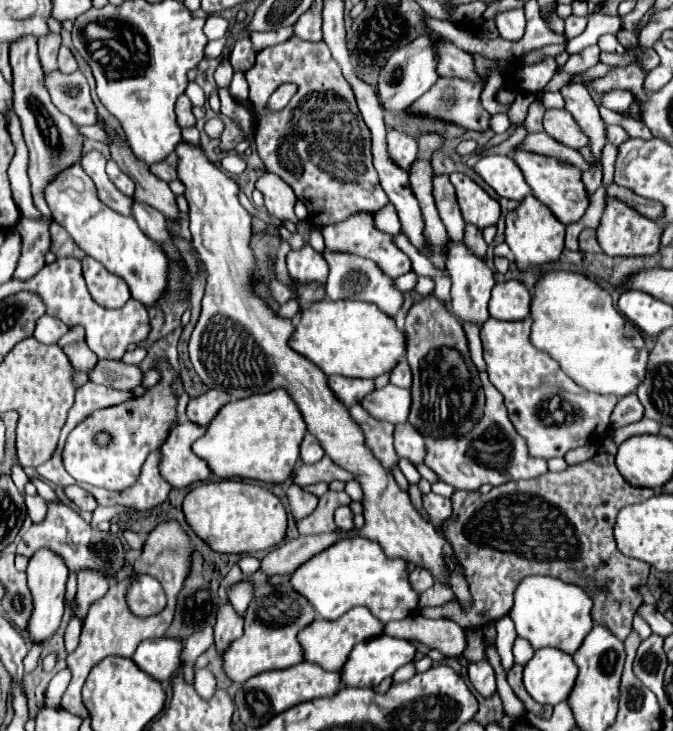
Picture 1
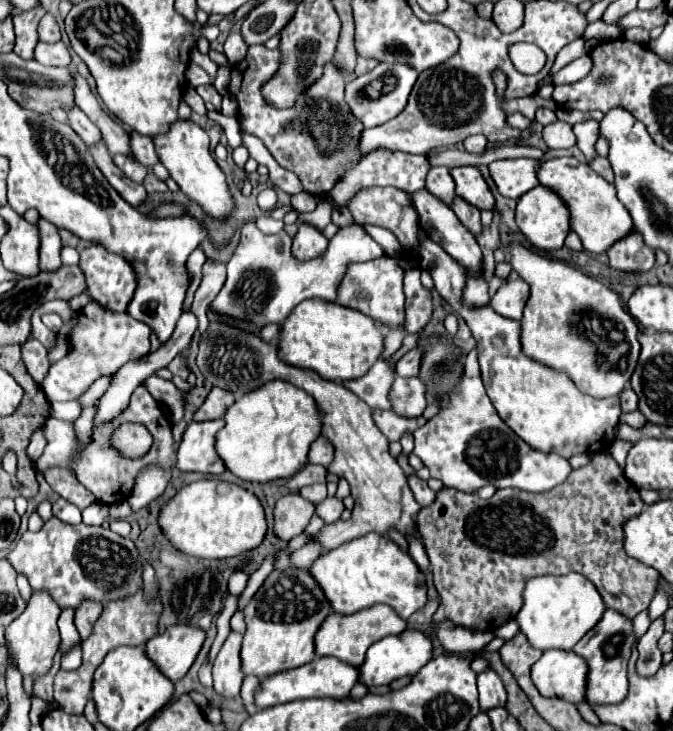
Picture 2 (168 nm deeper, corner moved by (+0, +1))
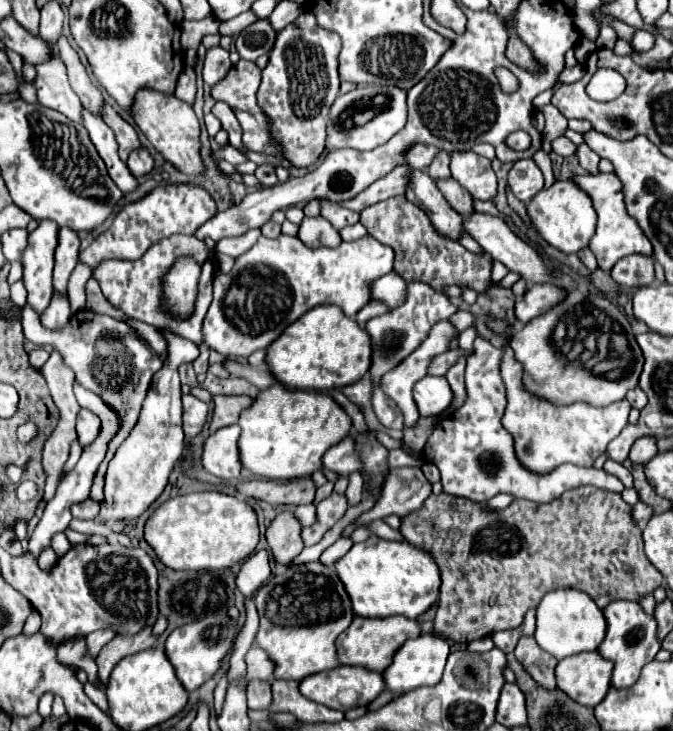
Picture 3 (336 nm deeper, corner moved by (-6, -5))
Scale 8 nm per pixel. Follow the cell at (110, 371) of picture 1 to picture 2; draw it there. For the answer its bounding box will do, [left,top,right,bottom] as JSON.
[142,376,184,424]

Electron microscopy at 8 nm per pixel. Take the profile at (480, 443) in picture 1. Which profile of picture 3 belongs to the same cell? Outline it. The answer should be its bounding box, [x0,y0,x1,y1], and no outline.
[424,338,623,502]

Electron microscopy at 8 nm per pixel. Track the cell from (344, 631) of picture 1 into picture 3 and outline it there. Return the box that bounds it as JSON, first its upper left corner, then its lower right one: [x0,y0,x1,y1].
[336,616,422,672]

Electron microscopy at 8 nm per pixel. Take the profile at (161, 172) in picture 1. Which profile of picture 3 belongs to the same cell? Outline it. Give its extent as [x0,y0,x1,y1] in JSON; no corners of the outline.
[102,102,140,162]

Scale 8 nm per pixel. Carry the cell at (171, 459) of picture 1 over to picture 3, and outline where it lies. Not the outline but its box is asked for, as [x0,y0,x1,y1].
[202,424,242,480]

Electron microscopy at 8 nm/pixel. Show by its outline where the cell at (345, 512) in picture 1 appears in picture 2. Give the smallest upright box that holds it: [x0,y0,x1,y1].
[316,498,344,522]

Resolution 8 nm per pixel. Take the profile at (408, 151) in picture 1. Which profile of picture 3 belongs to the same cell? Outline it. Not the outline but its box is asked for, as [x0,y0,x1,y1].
[340,164,410,212]

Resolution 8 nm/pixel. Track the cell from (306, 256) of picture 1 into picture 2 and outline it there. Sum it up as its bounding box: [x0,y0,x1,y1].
[292,224,328,262]

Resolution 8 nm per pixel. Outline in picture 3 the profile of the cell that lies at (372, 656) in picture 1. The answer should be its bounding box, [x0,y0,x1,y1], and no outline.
[384,634,450,694]

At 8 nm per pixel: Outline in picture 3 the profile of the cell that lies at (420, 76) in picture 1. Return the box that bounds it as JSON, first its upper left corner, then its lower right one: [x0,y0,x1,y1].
[324,86,406,152]

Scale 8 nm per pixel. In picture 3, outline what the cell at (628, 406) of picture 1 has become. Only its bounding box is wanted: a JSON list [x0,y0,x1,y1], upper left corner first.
[626,388,646,410]

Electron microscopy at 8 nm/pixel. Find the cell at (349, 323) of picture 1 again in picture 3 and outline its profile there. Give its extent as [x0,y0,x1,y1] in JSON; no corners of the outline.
[266,306,370,390]

